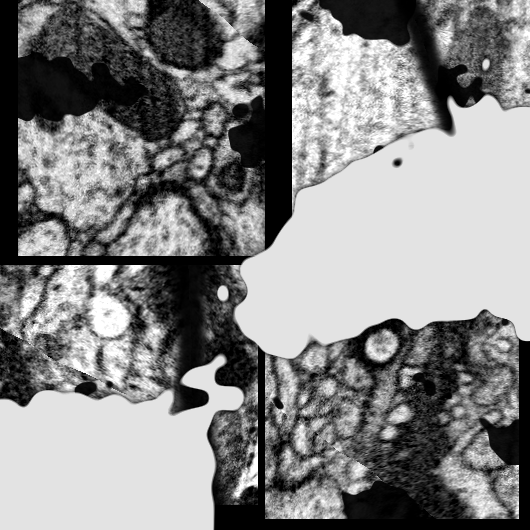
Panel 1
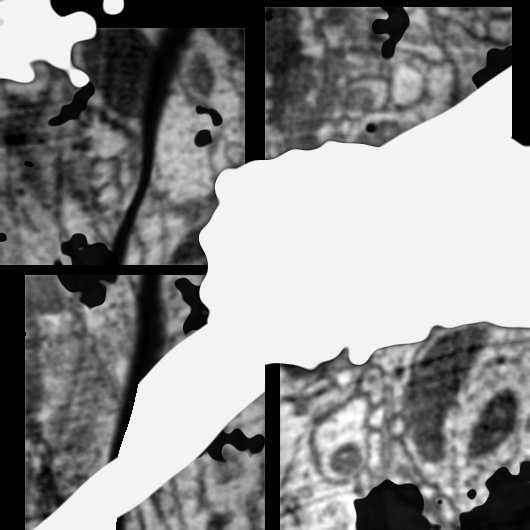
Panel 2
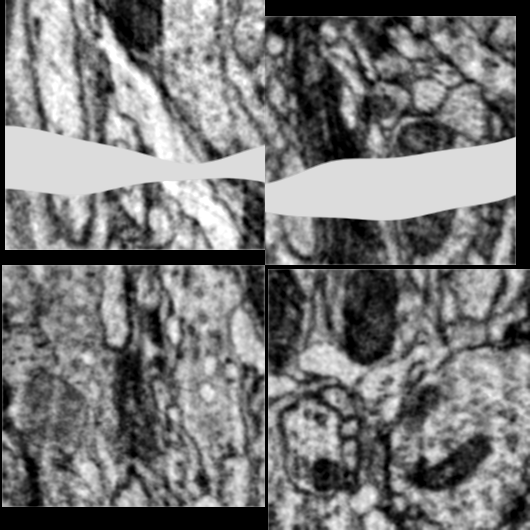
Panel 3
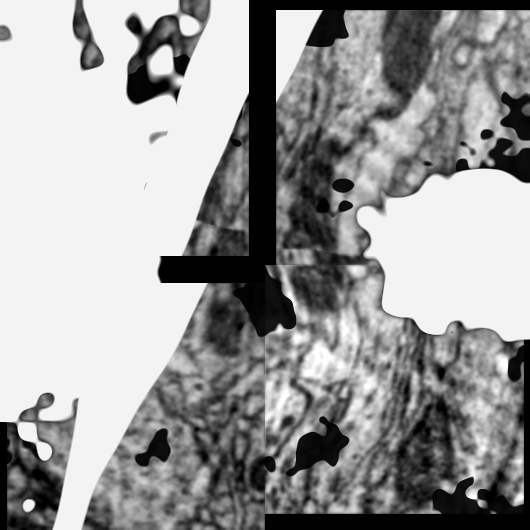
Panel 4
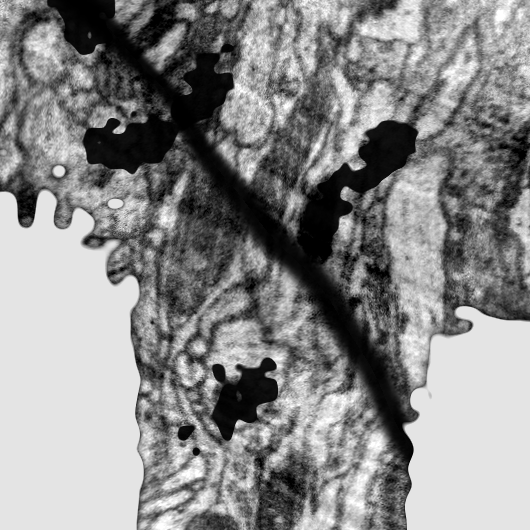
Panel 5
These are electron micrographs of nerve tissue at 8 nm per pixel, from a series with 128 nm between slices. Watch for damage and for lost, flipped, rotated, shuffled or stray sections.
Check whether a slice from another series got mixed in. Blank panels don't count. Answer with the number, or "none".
none

